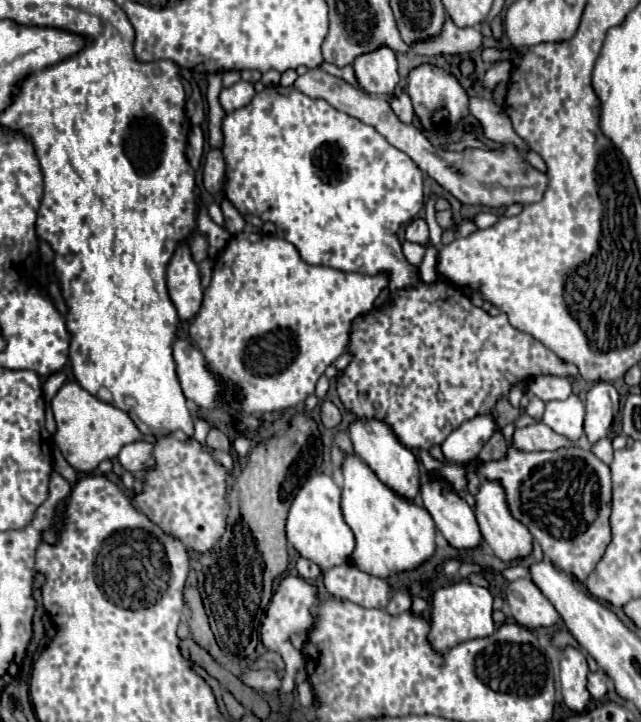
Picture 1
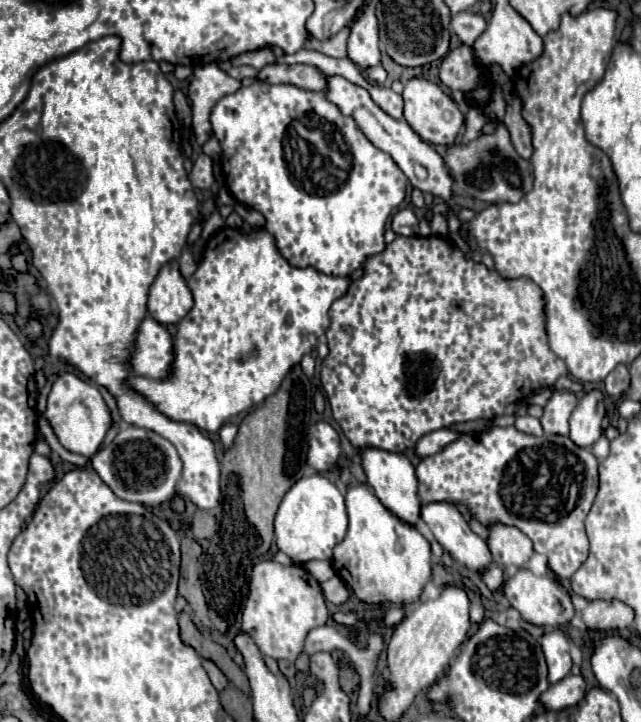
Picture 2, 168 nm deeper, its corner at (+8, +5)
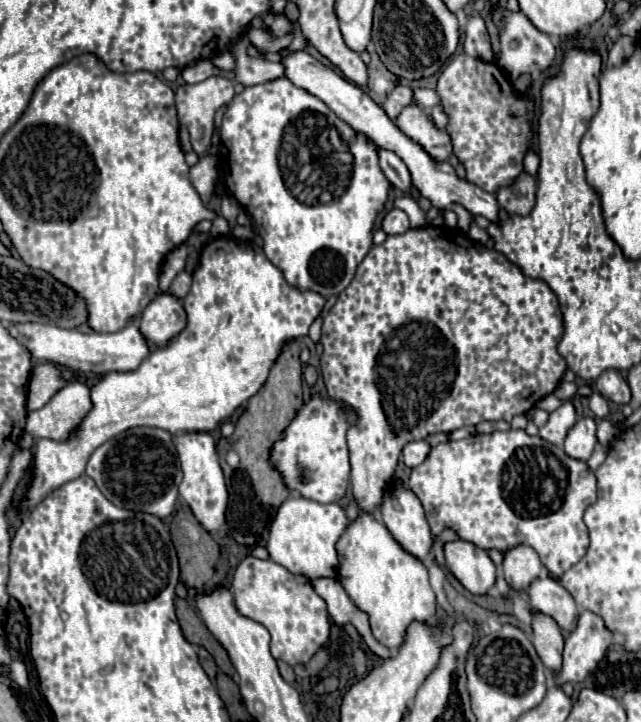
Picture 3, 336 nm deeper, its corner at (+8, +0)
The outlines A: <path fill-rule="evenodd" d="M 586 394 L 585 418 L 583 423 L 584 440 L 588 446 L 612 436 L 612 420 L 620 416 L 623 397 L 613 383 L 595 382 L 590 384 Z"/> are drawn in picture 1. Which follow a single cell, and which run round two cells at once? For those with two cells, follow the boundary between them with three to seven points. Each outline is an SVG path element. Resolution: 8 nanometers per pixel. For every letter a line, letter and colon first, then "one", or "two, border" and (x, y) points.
A: one

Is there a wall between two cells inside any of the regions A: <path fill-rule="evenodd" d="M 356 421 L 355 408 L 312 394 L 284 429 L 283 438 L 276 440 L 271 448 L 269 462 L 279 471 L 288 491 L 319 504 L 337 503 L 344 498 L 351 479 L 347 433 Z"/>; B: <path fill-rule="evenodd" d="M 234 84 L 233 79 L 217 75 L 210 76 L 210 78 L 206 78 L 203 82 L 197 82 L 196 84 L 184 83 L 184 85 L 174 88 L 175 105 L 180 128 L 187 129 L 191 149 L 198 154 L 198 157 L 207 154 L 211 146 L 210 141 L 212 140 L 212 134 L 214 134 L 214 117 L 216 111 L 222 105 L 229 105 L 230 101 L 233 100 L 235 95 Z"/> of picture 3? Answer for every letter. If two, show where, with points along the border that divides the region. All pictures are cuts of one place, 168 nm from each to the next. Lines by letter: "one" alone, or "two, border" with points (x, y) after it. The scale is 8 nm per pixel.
A: one
B: one

